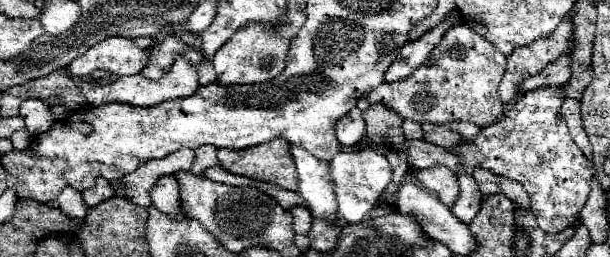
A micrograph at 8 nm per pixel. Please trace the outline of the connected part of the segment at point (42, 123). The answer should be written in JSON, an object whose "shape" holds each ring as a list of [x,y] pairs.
{"shape":[[[27,99],[19,112],[32,135],[47,131],[55,121],[49,107],[39,99]]]}

